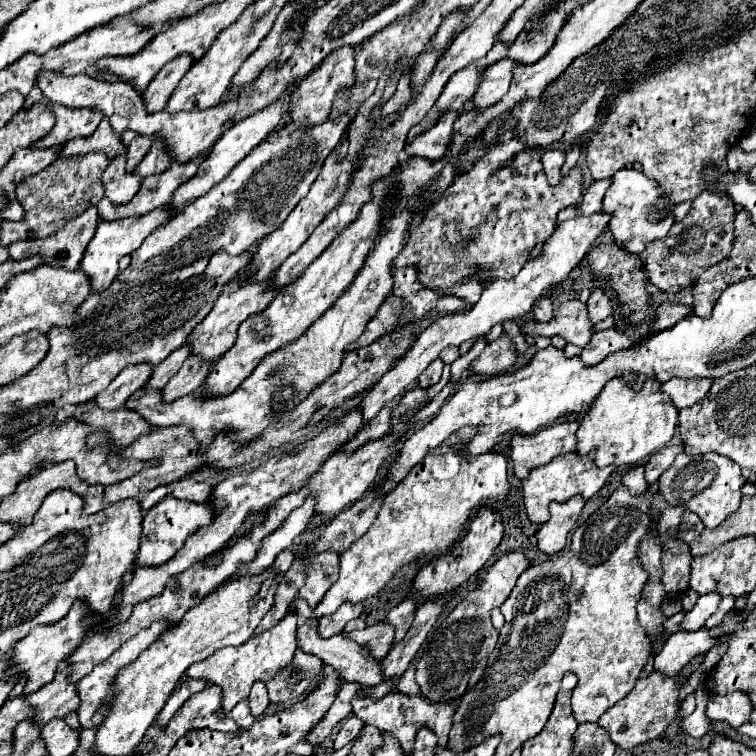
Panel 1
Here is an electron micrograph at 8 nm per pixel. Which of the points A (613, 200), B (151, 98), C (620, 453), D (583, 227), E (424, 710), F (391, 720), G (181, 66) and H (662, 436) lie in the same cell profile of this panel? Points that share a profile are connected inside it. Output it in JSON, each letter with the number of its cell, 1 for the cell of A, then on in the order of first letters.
{"A":1,"B":2,"C":3,"D":4,"E":5,"F":5,"G":2,"H":3}

